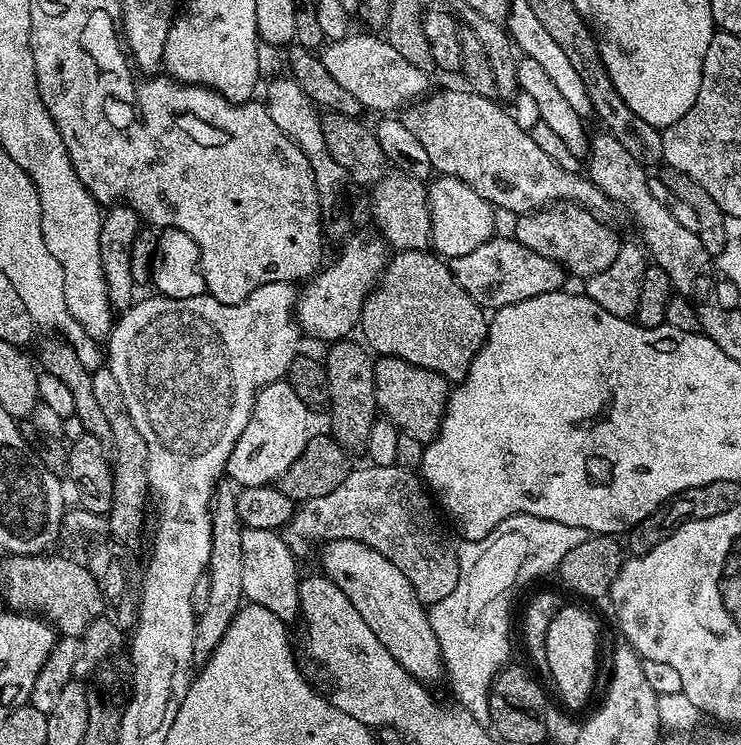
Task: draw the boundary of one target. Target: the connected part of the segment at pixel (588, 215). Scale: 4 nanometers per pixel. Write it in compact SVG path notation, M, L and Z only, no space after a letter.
M557 202L547 208L537 208L535 212L523 213L517 220L520 221L516 224L514 239L519 244L551 260L558 261L571 275L573 272L574 275L580 276L579 278L587 278L598 274L598 270L606 270L606 266L610 266L610 262L614 262L622 243L621 237L616 237L615 230L608 225L611 223L596 216L589 208L581 208L580 205L571 202Z

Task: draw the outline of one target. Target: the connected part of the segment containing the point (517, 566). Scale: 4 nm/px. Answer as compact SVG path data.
M511 516L506 518L506 522L502 522L498 526L494 526L492 533L481 540L464 540L458 548L460 557L460 582L454 594L450 594L446 598L442 598L442 602L438 607L432 606L428 608L428 617L430 618L430 626L434 630L434 634L438 638L438 646L440 647L440 657L444 660L444 670L447 679L452 679L452 692L456 695L455 703L459 707L464 708L467 712L482 725L487 725L490 721L490 706L488 705L488 691L492 689L492 679L509 663L508 655L512 652L512 636L508 631L512 628L512 599L516 596L516 587L520 584L520 575L523 574L528 580L536 580L539 576L544 576L547 572L555 573L560 567L562 558L566 558L566 554L570 554L570 550L580 543L586 542L589 532L582 530L578 526L562 526L562 522L550 522L546 518L534 518L533 516Z

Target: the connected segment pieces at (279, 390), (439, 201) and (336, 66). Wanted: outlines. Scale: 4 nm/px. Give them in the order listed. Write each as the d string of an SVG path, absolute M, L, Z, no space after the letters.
M275 380L259 389L250 422L246 422L246 430L242 430L228 459L227 475L240 488L276 484L306 446L310 435L308 416L310 409L284 380Z
M437 175L427 185L427 191L429 214L432 219L431 247L441 257L470 254L470 250L478 250L478 246L492 239L497 231L497 213L492 203L482 198L482 194L478 194L469 184L453 176Z
M356 30L341 40L329 40L323 45L319 58L326 70L330 70L330 78L338 82L353 101L358 100L364 107L380 112L376 114L395 113L429 91L429 73L406 62L406 58L402 58L402 54L398 54L398 50L394 50L380 34L367 36Z

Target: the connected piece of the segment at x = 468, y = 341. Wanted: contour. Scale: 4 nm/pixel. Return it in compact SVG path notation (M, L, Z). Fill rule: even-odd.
M402 249L389 255L380 279L364 300L358 332L373 353L397 356L434 370L449 382L459 382L488 337L488 321L485 309L458 286L451 267L435 251Z

